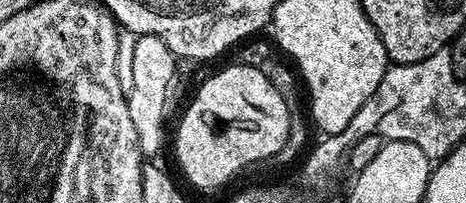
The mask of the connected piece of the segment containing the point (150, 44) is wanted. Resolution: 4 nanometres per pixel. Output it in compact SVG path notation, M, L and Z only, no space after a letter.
M141 34L134 44L134 61L130 64L130 80L132 85L127 87L128 107L130 108L130 121L134 124L134 132L138 132L140 152L145 156L156 154L164 146L164 113L168 110L168 89L172 86L172 77L176 74L178 59L172 49L158 36Z

